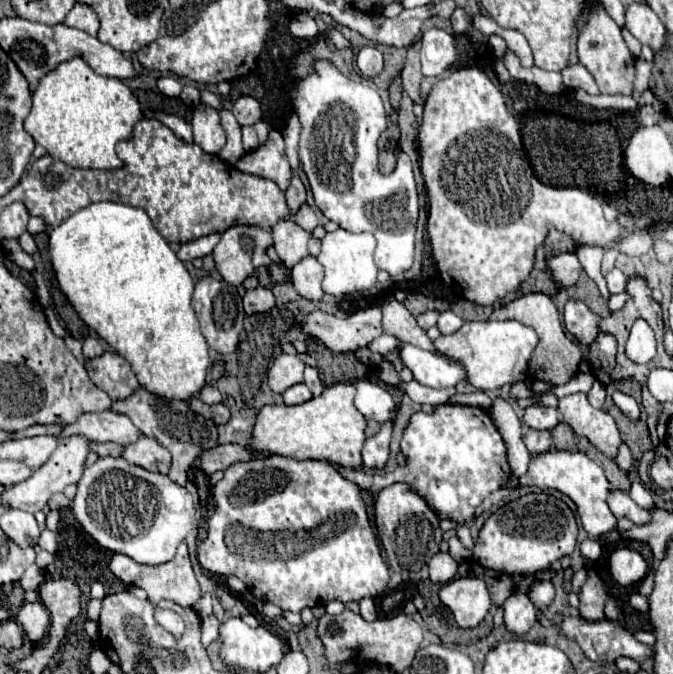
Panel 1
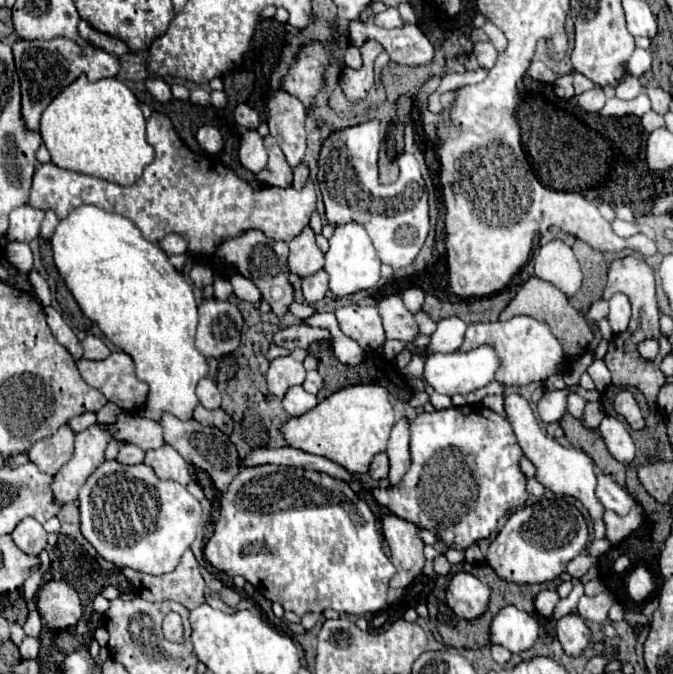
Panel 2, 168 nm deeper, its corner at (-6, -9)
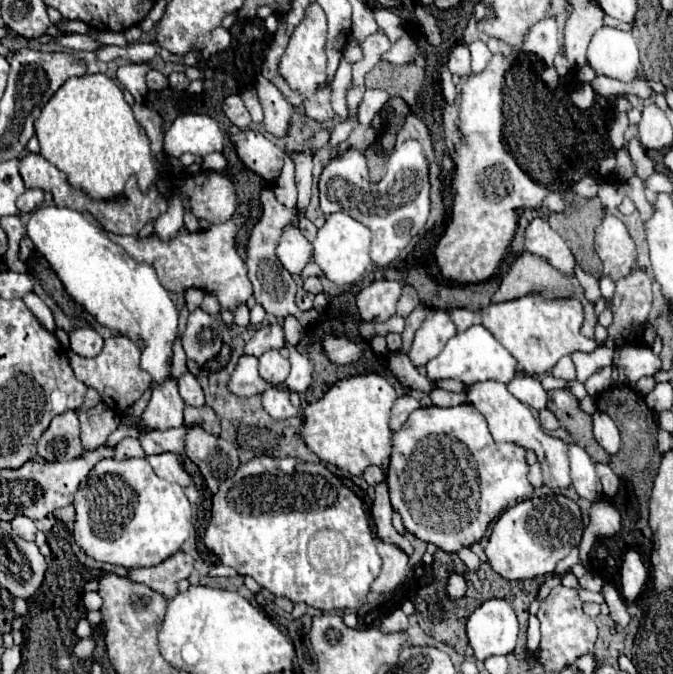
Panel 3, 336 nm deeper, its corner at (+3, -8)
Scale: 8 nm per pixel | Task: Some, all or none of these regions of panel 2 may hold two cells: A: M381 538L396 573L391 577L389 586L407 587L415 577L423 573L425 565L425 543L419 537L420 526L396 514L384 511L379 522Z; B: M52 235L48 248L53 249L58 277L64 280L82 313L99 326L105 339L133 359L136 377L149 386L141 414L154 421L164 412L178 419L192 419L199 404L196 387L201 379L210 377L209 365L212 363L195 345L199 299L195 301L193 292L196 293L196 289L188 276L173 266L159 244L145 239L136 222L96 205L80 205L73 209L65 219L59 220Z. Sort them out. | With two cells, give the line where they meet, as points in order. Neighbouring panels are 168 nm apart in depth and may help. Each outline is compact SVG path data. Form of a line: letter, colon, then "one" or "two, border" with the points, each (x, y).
A: one
B: one

